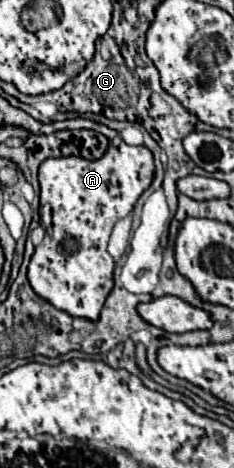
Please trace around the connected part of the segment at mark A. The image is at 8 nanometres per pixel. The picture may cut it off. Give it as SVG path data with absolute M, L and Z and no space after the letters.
M106 126L104 136L110 144L98 160L68 156L50 158L40 164L40 203L52 206L54 232L36 246L28 266L30 286L40 298L70 316L88 320L98 320L114 286L114 260L106 250L112 228L118 220L132 212L138 196L154 178L154 160L146 146L128 146L116 130Z

